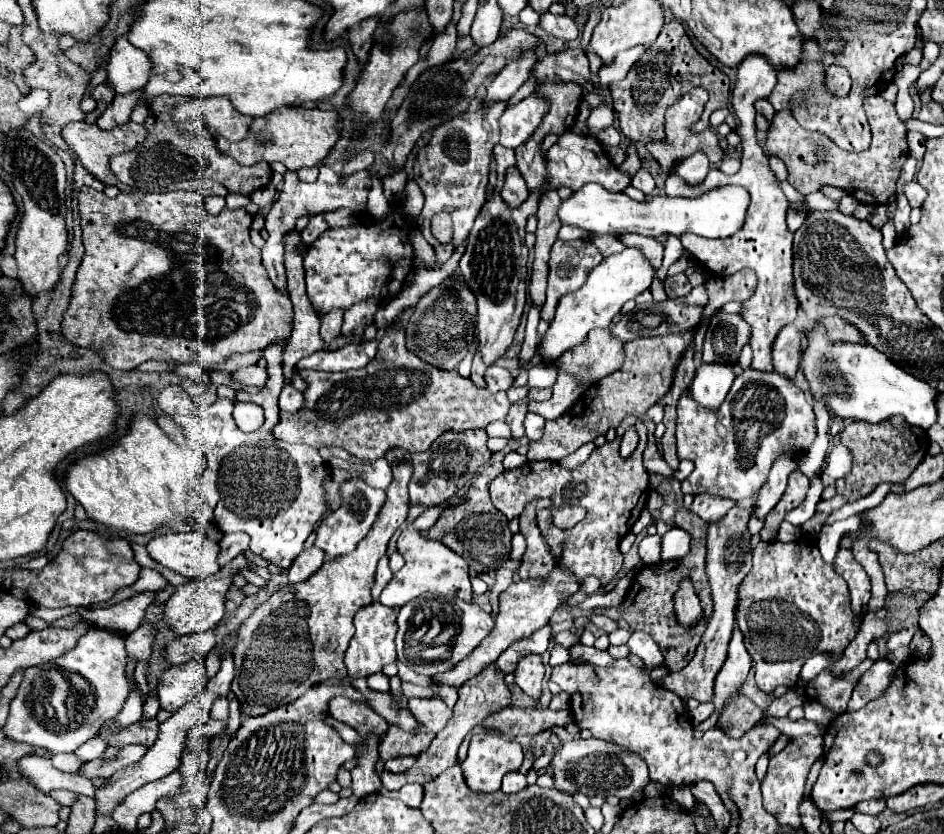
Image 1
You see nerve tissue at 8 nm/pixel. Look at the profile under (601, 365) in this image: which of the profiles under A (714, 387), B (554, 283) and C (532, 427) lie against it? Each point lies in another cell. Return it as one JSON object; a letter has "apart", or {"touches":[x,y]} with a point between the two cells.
{"A":"apart","B":"apart","C":"apart"}

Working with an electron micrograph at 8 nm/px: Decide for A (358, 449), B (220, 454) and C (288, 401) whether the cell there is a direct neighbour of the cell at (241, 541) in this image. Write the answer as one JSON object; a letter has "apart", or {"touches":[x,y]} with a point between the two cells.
{"A":"apart","B":{"touches":[241,531]},"C":"apart"}

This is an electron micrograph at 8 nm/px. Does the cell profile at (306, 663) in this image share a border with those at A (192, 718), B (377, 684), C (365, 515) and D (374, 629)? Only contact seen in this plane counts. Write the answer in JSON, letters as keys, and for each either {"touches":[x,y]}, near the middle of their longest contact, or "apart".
{"A":{"touches":[234,671]},"B":"apart","C":{"touches":[365,534]},"D":{"touches":[351,637]}}

